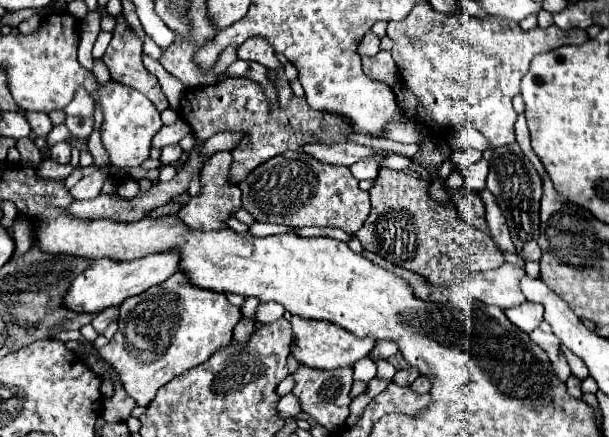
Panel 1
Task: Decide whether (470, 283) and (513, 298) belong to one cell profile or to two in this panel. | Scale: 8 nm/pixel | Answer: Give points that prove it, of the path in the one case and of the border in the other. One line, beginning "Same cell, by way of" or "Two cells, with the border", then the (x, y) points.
Same cell, by way of (492, 291)

